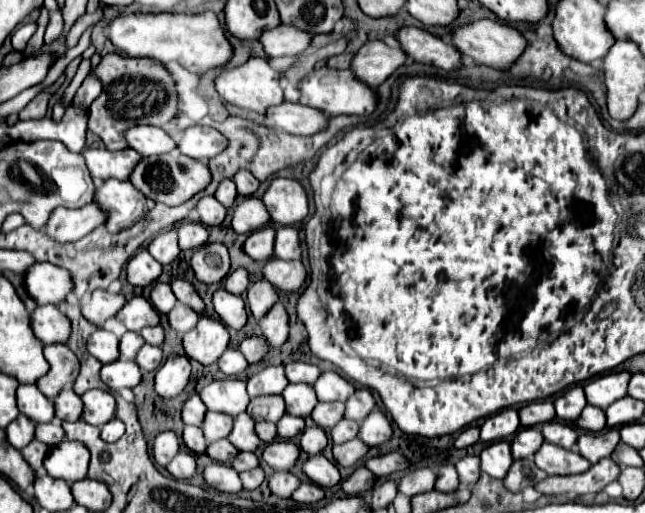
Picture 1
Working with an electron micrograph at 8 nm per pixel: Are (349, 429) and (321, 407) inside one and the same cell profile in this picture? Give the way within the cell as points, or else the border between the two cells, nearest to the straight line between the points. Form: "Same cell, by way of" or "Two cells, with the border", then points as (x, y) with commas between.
Two cells, with the border (328, 432), (330, 431), (330, 428), (333, 428), (344, 417)

